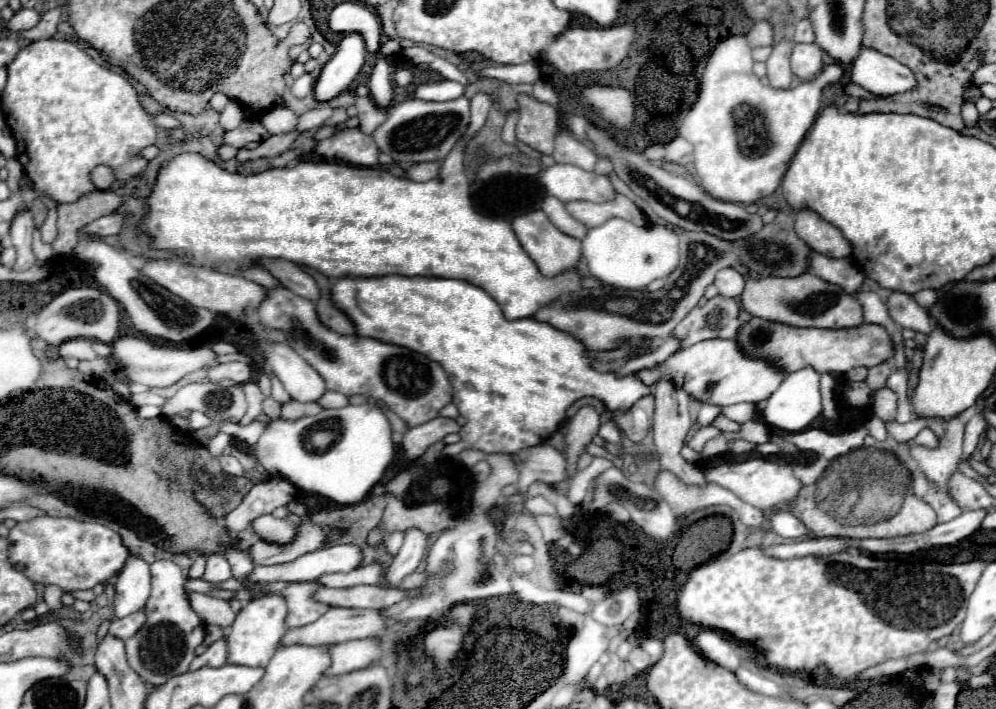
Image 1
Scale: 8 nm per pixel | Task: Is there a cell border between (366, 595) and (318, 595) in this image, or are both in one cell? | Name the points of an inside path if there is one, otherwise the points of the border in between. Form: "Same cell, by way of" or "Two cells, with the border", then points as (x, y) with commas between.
Same cell, by way of (342, 595)

